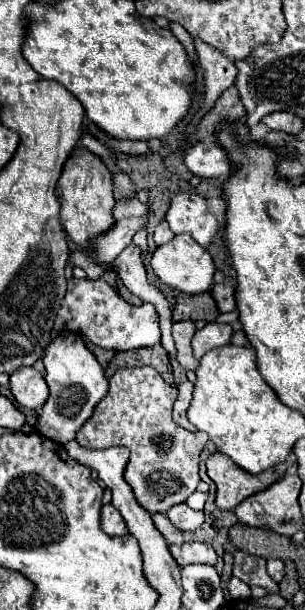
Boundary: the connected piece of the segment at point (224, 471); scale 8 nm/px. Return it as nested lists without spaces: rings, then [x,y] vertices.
[[[213,453],[207,459],[207,475],[217,485],[217,507],[219,509],[235,509],[243,499],[253,493],[259,493],[273,485],[283,475],[285,465],[271,467],[259,475],[251,475],[245,469],[239,469],[227,455]]]

